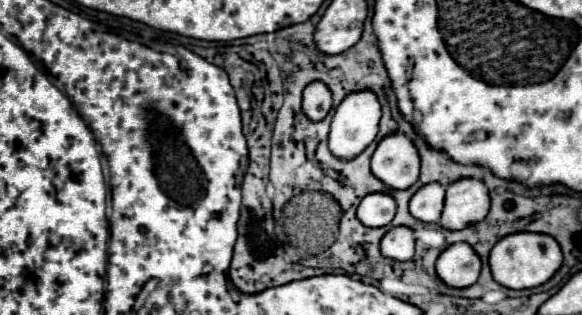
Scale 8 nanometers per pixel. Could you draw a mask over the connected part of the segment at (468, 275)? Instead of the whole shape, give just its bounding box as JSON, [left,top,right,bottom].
[437,242,481,288]

